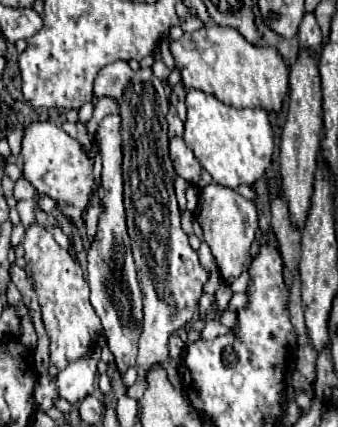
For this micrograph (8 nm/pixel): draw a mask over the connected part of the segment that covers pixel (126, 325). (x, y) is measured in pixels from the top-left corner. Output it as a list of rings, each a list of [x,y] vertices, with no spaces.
[[[107,115],[97,129],[99,153],[103,159],[103,211],[99,215],[97,233],[87,249],[87,283],[91,289],[91,305],[105,329],[107,347],[113,353],[115,369],[125,375],[129,367],[137,365],[137,345],[143,333],[143,293],[135,275],[135,261],[131,253],[131,239],[125,227],[123,207],[123,179],[121,179],[121,141],[119,141],[119,115]]]

